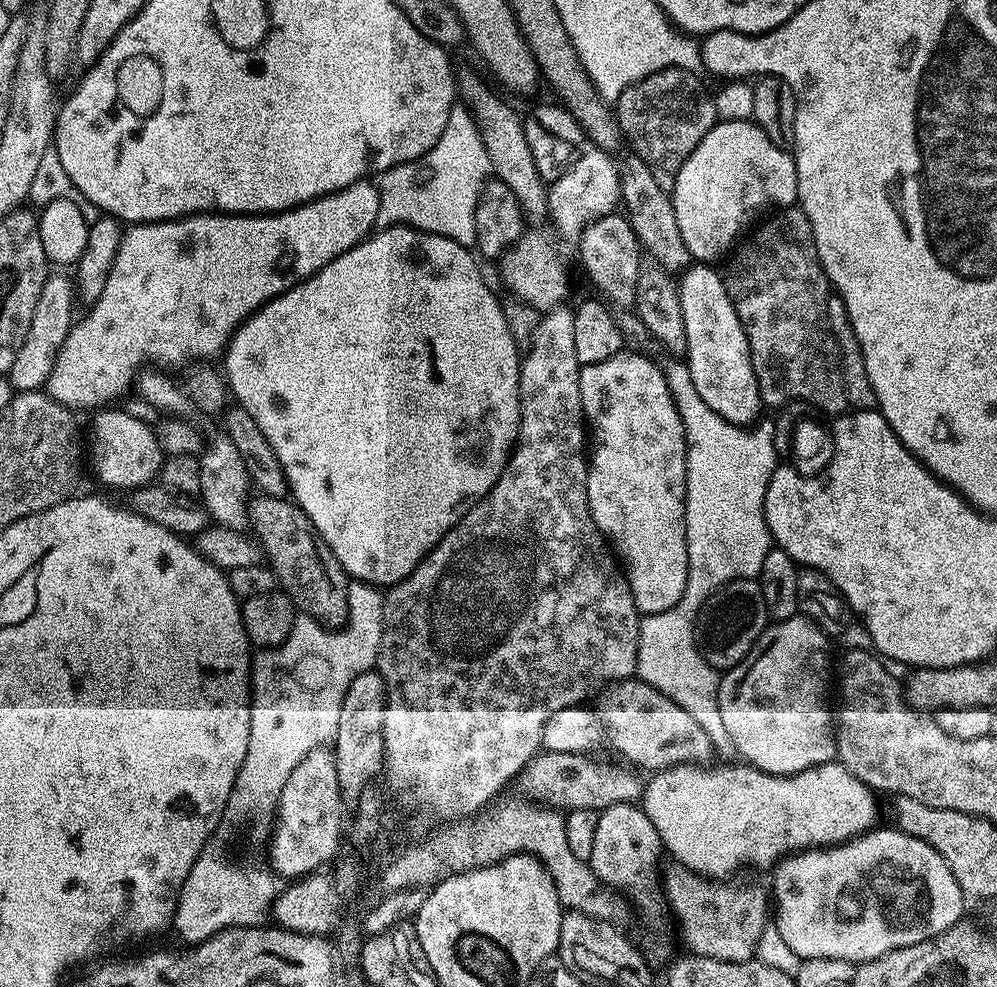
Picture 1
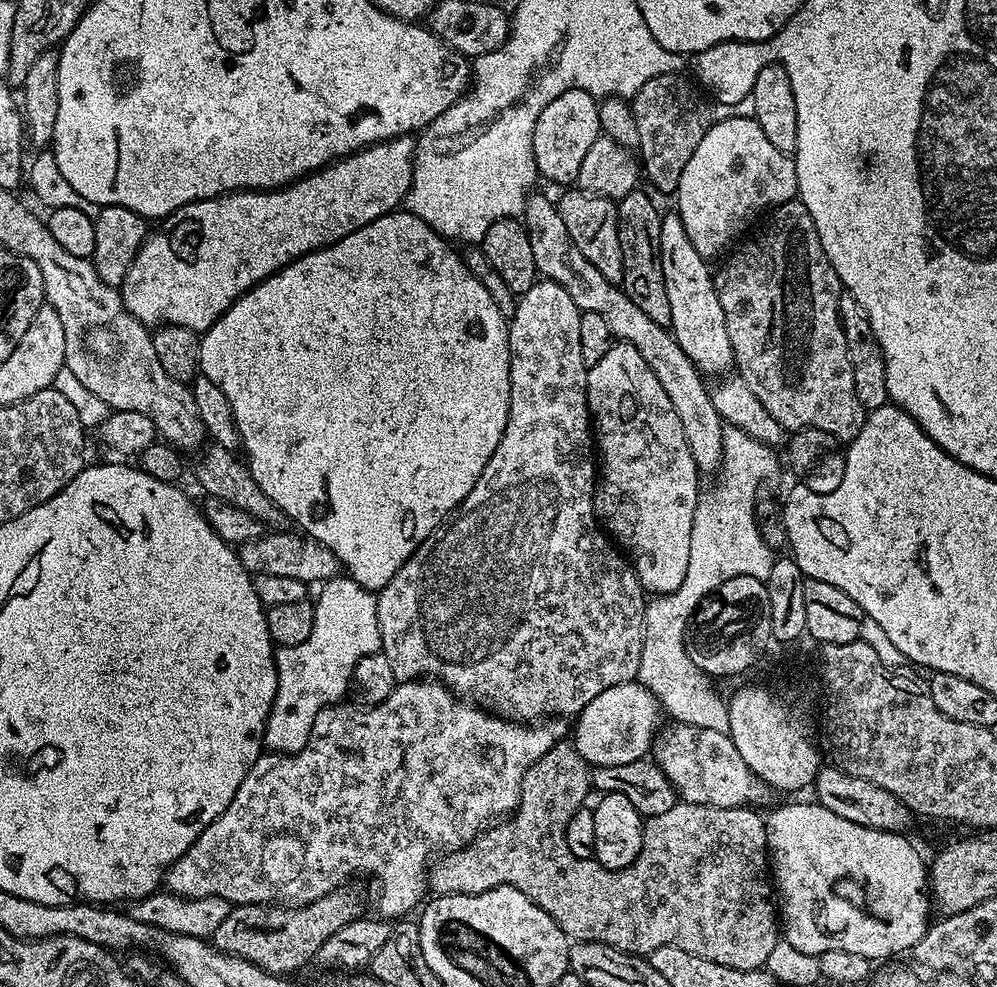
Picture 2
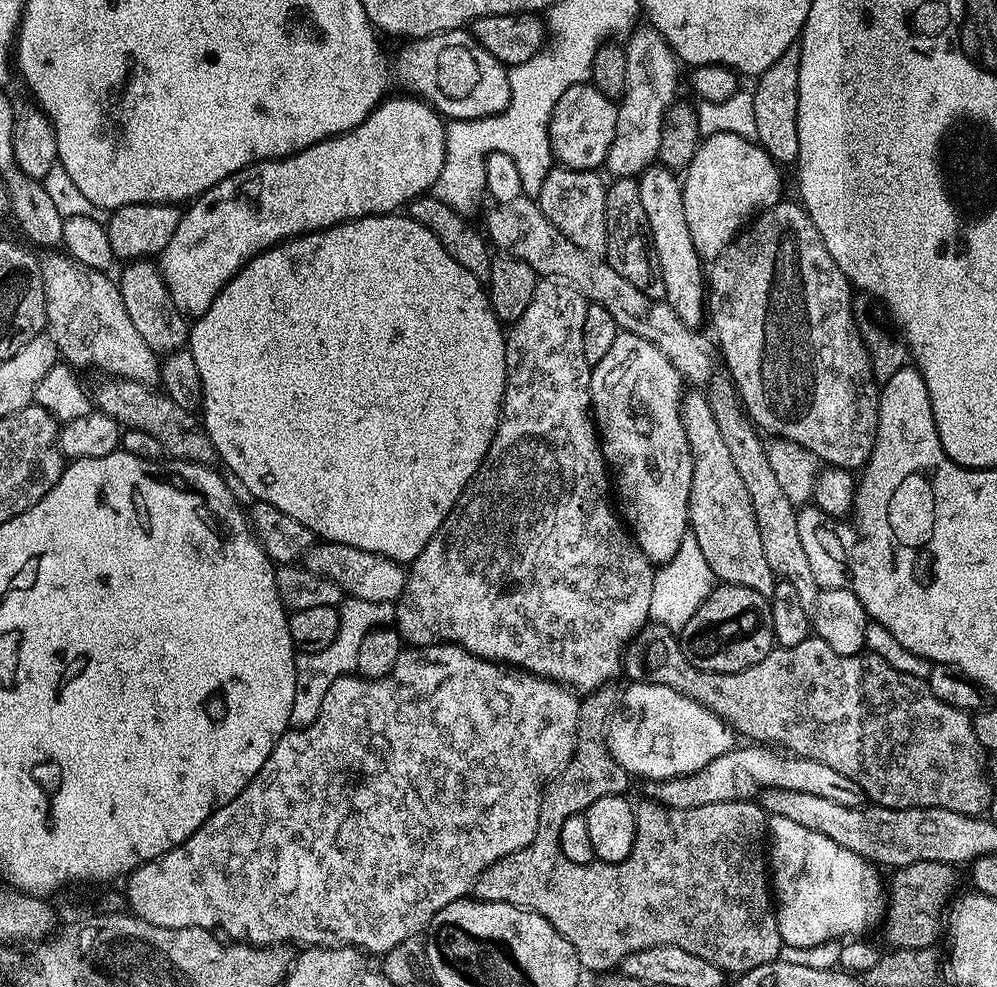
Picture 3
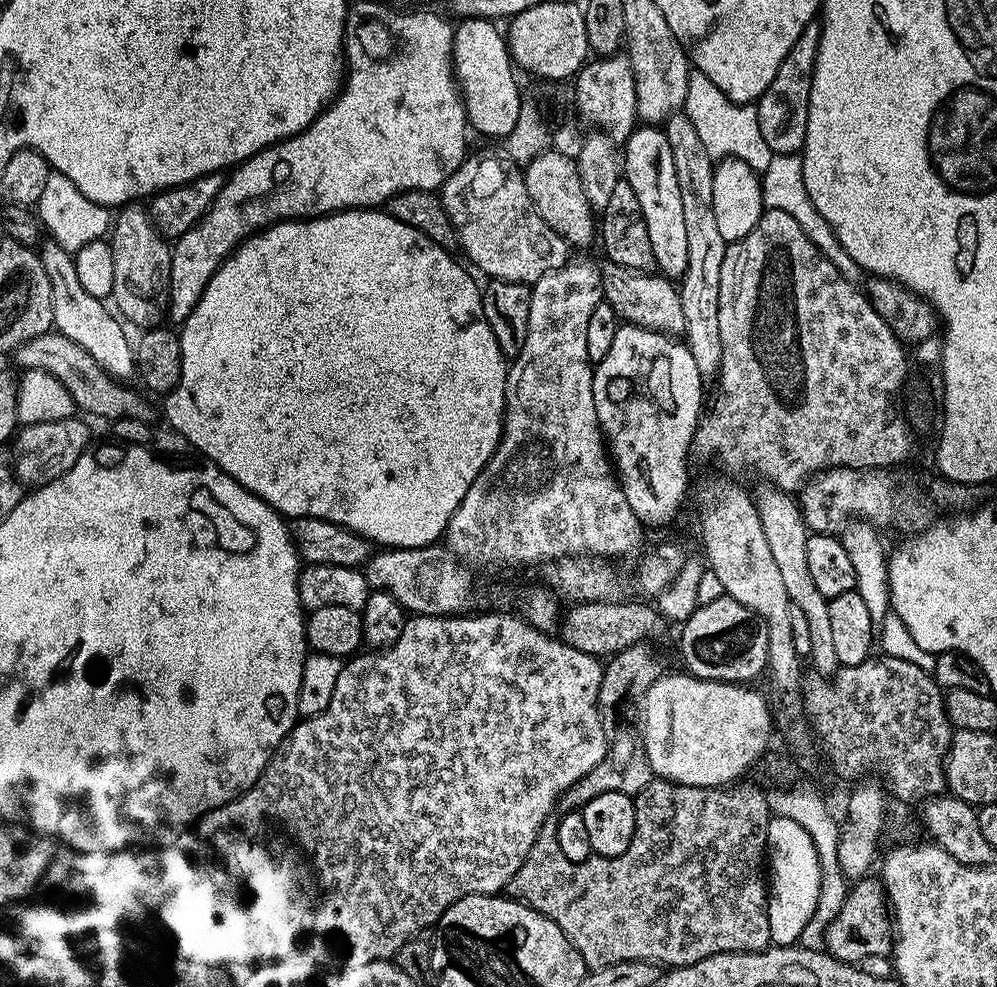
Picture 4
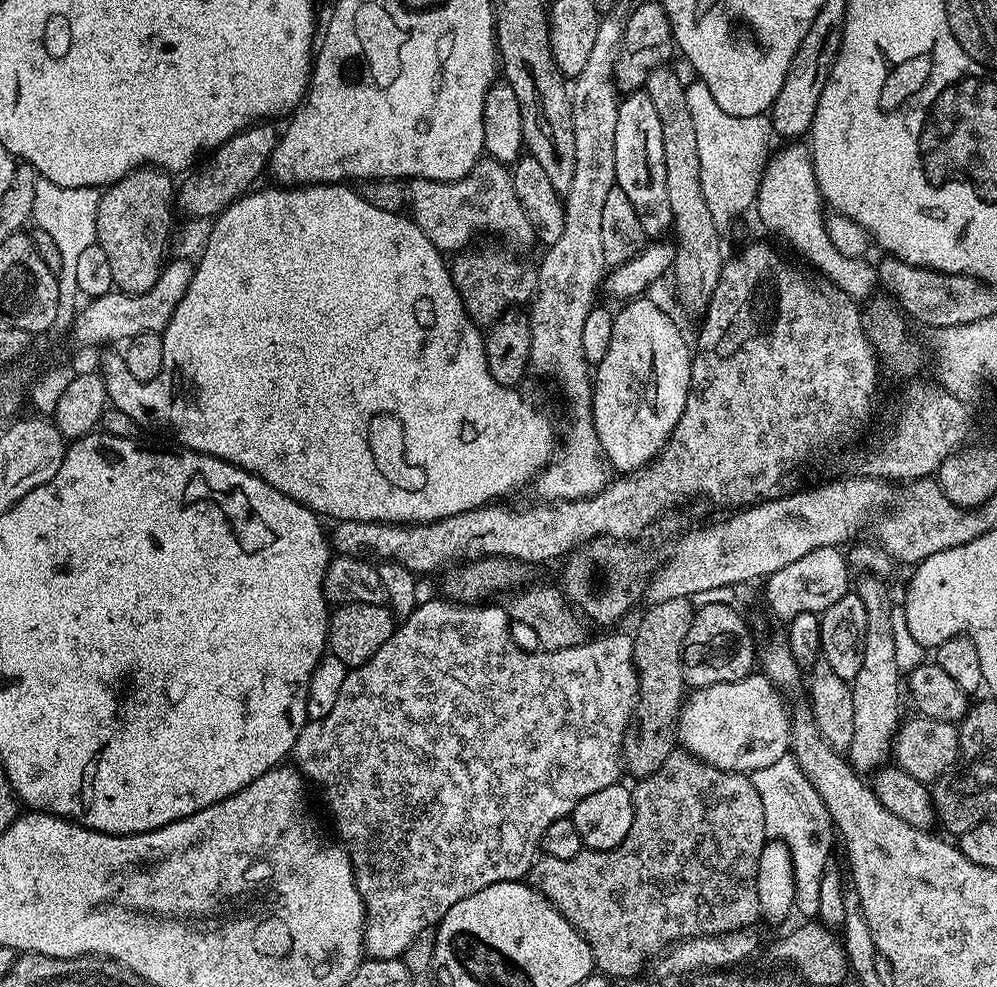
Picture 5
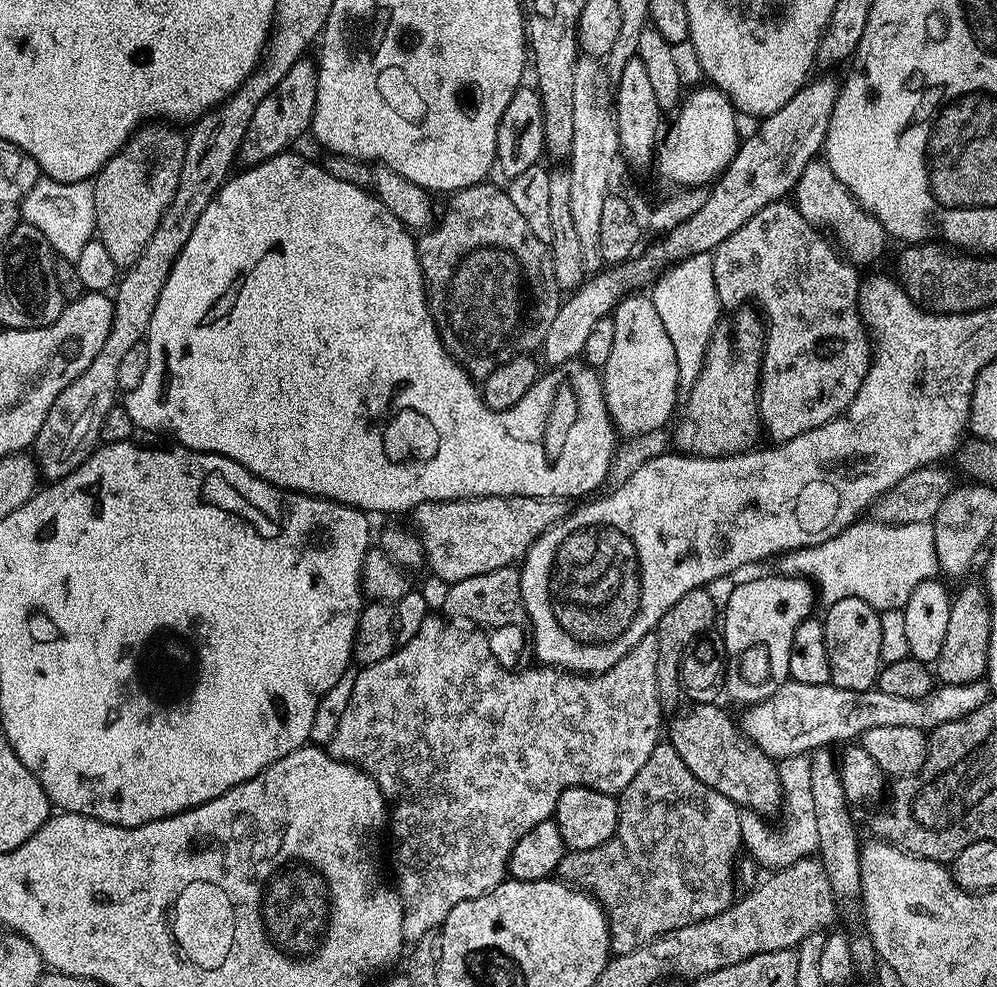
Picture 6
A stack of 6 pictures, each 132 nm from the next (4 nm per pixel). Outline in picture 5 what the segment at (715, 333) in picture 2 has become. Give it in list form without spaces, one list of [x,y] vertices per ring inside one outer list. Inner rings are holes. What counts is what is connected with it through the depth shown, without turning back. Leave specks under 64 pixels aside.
[[[633,90],[621,99],[618,106],[618,126],[614,129],[614,170],[616,187],[630,198],[642,222],[644,235],[660,238],[674,221],[670,210],[670,198],[666,194],[666,154],[662,154],[662,122],[650,102],[650,94]]]

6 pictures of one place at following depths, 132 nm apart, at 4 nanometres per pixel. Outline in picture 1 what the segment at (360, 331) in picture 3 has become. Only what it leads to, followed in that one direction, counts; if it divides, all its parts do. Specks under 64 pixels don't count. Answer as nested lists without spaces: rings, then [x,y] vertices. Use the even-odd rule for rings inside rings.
[[[407,224],[381,227],[301,284],[263,304],[232,333],[232,340],[223,353],[222,372],[235,403],[251,414],[275,452],[292,452],[292,468],[290,464],[286,475],[289,489],[300,491],[294,496],[295,503],[303,507],[316,528],[316,535],[330,546],[334,558],[338,558],[353,581],[369,586],[391,586],[407,578],[429,550],[495,486],[516,447],[516,438],[520,435],[522,352],[510,334],[504,305],[499,299],[496,301],[495,294],[488,289],[479,262],[465,245],[445,236],[418,232]]]

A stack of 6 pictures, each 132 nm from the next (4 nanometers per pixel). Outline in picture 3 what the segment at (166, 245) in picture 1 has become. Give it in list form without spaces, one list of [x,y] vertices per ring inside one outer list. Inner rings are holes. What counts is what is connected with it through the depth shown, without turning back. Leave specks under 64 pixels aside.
[[[411,94],[403,95],[389,95],[381,100],[375,110],[358,127],[352,128],[340,136],[320,140],[314,146],[296,152],[293,156],[284,156],[281,160],[259,160],[256,164],[246,166],[242,170],[222,178],[222,182],[210,186],[210,190],[206,190],[202,195],[196,197],[183,209],[178,222],[178,230],[174,230],[174,238],[170,238],[170,246],[166,246],[166,250],[158,257],[158,267],[165,286],[170,290],[174,302],[185,317],[199,318],[202,314],[206,314],[206,310],[210,310],[214,298],[218,298],[218,294],[238,275],[240,269],[249,260],[254,259],[258,253],[265,252],[267,248],[272,248],[275,244],[283,244],[285,240],[290,240],[293,236],[303,236],[305,232],[321,232],[324,228],[332,228],[335,224],[344,224],[348,220],[361,220],[364,216],[386,216],[395,213],[411,204],[413,200],[425,195],[429,190],[435,189],[436,180],[442,174],[442,166],[446,158],[445,117],[441,116],[431,104],[427,104],[424,100]]]

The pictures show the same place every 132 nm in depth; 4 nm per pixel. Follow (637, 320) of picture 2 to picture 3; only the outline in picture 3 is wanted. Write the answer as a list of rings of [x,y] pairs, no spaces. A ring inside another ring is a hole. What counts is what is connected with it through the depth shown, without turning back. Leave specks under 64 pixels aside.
[[[700,390],[685,391],[680,401],[680,417],[692,455],[692,485],[688,499],[691,536],[698,538],[698,546],[702,546],[702,555],[706,557],[706,562],[710,562],[710,570],[717,581],[746,586],[758,594],[771,597],[772,588],[778,581],[766,562],[766,553],[762,551],[762,538],[758,538],[758,522],[754,522],[754,506],[750,506],[750,494],[746,494],[742,474],[738,474],[730,459],[730,449],[718,430],[718,422],[714,422],[714,410],[710,410],[707,395]]]

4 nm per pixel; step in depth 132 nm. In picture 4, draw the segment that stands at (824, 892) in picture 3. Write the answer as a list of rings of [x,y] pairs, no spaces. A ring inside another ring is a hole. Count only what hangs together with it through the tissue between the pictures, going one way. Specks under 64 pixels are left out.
[[[773,815],[769,822],[767,840],[767,863],[770,868],[768,891],[768,917],[770,938],[777,948],[795,945],[818,905],[819,886],[822,885],[822,870],[819,869],[818,853],[810,834],[790,818]]]

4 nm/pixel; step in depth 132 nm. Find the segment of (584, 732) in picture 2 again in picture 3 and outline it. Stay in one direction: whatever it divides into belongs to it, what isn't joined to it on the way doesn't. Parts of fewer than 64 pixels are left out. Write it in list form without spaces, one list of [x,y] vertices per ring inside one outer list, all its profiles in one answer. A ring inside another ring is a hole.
[[[632,682],[627,686],[629,688],[622,692],[624,716],[617,715],[607,725],[606,739],[610,754],[633,777],[645,776],[643,779],[651,782],[689,776],[734,747],[734,733],[728,723],[718,718],[718,714],[714,714],[706,705],[694,702],[694,698],[686,698],[678,694],[678,690],[670,690],[670,686],[661,684]]]

